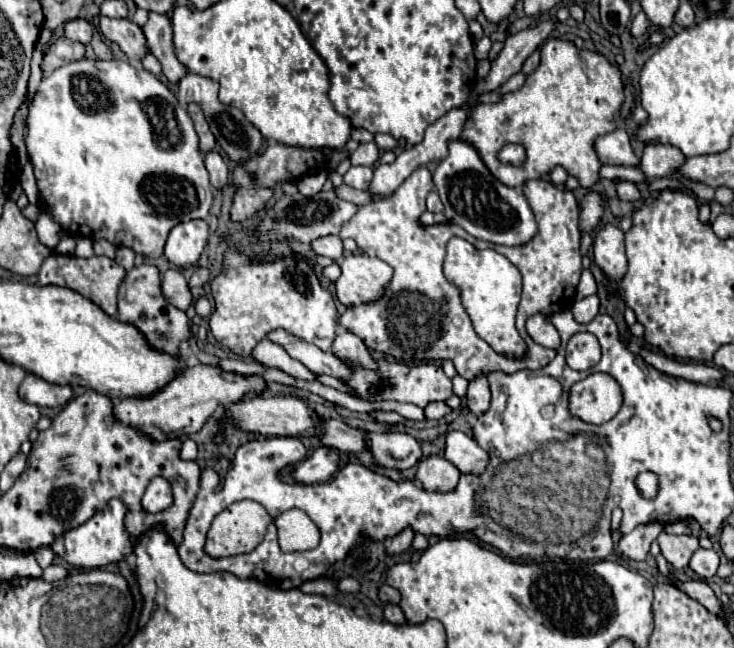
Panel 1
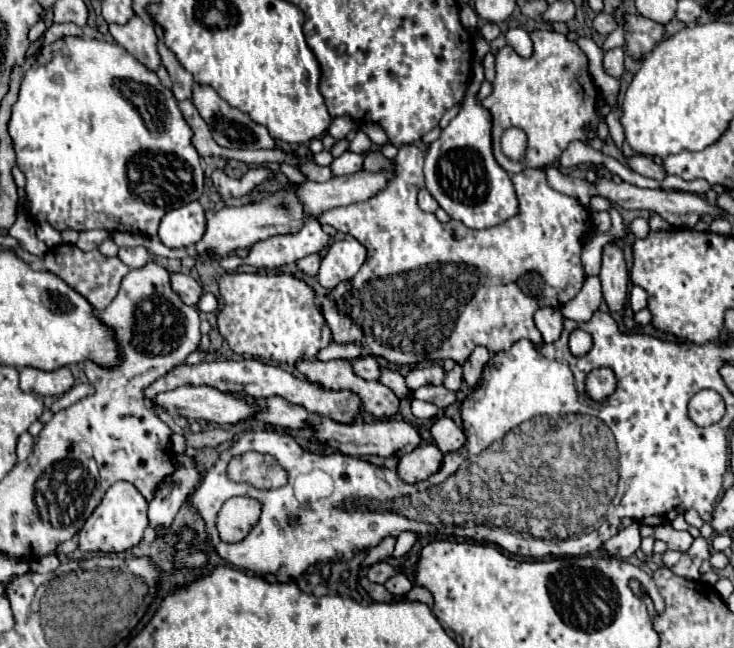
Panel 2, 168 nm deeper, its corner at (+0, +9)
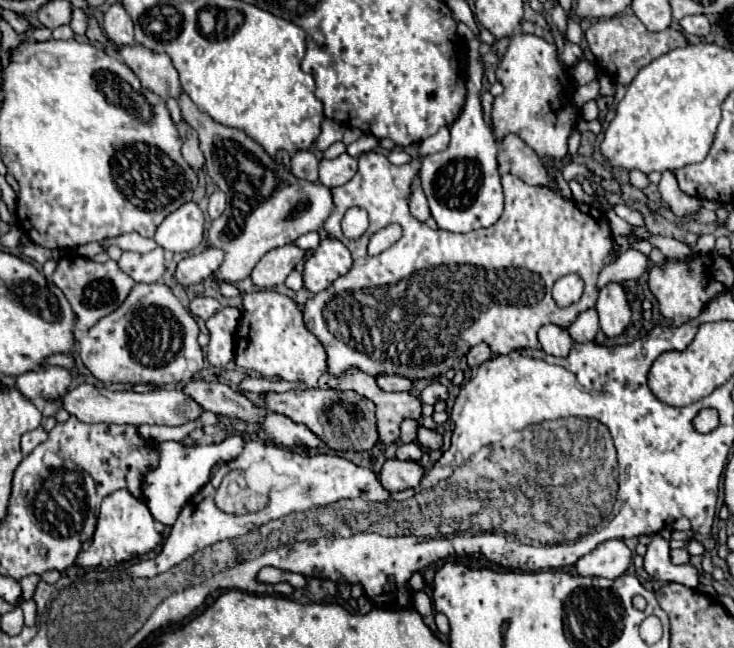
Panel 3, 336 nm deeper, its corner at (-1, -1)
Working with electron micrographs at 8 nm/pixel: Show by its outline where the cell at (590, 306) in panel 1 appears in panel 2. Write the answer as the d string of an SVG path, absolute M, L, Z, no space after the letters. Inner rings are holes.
M588 276L582 290L562 306L562 314L576 322L586 322L602 304L602 286L598 276Z

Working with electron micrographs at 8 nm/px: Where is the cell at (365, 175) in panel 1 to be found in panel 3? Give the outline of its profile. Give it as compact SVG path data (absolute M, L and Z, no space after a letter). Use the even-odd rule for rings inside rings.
M341 154L337 158L321 158L319 162L319 182L327 188L341 186L353 178L357 172L357 160L349 154Z

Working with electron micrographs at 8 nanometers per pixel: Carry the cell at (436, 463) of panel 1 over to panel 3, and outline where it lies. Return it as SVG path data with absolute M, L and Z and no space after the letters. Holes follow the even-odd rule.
M387 460L381 468L379 482L389 492L401 492L407 488L417 488L425 468L419 462L405 462L405 460Z

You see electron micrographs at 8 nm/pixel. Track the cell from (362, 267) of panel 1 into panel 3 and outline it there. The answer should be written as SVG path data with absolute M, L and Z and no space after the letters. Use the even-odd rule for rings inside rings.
M321 238L319 246L303 260L303 286L317 294L351 268L349 250L335 238Z

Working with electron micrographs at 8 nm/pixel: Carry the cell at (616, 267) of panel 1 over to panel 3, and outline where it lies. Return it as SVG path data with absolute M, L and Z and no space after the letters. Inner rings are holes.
M609 282L601 290L595 310L599 314L599 326L607 338L623 334L631 322L631 310L625 298L625 290L617 282Z

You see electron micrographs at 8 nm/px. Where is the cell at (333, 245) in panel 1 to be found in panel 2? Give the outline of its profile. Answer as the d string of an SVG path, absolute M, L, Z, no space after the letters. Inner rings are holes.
M316 218L308 220L306 226L296 234L286 236L272 236L268 240L256 242L248 256L242 258L237 255L229 255L220 258L219 264L225 271L234 271L238 266L247 264L256 268L276 268L290 262L296 262L308 254L322 252L330 246L330 236L322 230L320 222Z

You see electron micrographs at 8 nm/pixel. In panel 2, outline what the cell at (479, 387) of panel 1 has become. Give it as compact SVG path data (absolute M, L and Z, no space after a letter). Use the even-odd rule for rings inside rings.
M478 346L470 354L470 358L464 362L464 380L466 380L466 384L468 384L470 390L476 388L476 382L480 382L480 374L482 374L484 364L488 362L488 358L490 358L490 352L486 348Z

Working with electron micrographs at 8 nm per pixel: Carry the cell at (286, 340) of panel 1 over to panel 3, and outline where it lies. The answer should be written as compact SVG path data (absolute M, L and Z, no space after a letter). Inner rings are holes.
M377 376L377 384L379 388L387 390L387 392L409 392L413 382L409 378L403 376Z

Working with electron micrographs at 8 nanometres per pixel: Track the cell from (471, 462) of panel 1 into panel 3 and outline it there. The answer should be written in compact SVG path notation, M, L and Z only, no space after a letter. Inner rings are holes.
M419 426L417 428L417 442L421 446L427 446L429 450L439 450L443 446L443 438L441 434L437 434L435 430L429 430L425 426Z

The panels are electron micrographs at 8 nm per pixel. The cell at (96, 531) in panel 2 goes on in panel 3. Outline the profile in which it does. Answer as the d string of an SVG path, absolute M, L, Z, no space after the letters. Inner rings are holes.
M115 490L101 502L97 528L93 534L93 546L89 550L79 552L79 566L105 566L111 568L119 562L129 562L141 554L147 554L163 540L163 534L155 530L155 520L141 498L135 498L129 490Z

